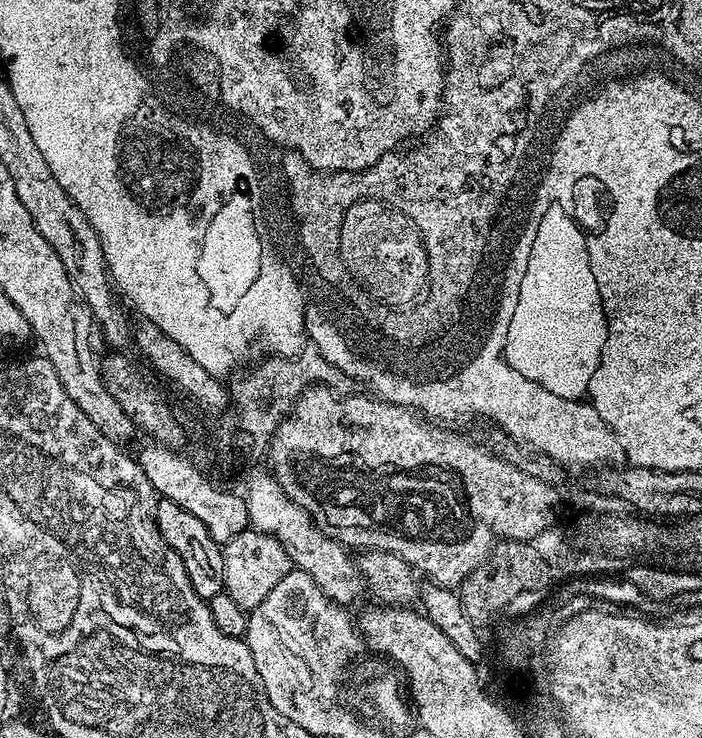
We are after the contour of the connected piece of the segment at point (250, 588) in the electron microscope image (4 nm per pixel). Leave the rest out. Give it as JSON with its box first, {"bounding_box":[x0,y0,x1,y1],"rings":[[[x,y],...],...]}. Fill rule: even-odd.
{"bounding_box":[222,530,293,610],"rings":[[[249,530],[230,538],[222,545],[222,578],[227,599],[232,600],[240,610],[256,608],[288,572],[293,571],[291,558],[280,542],[270,534]]]}

